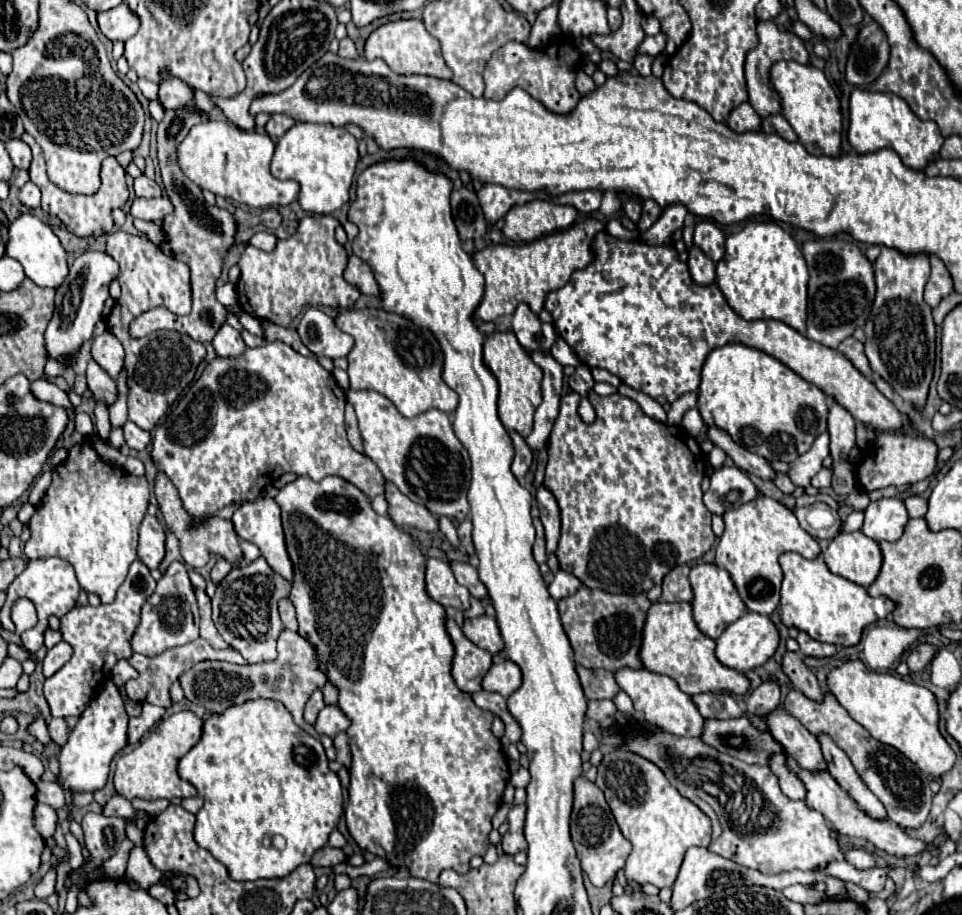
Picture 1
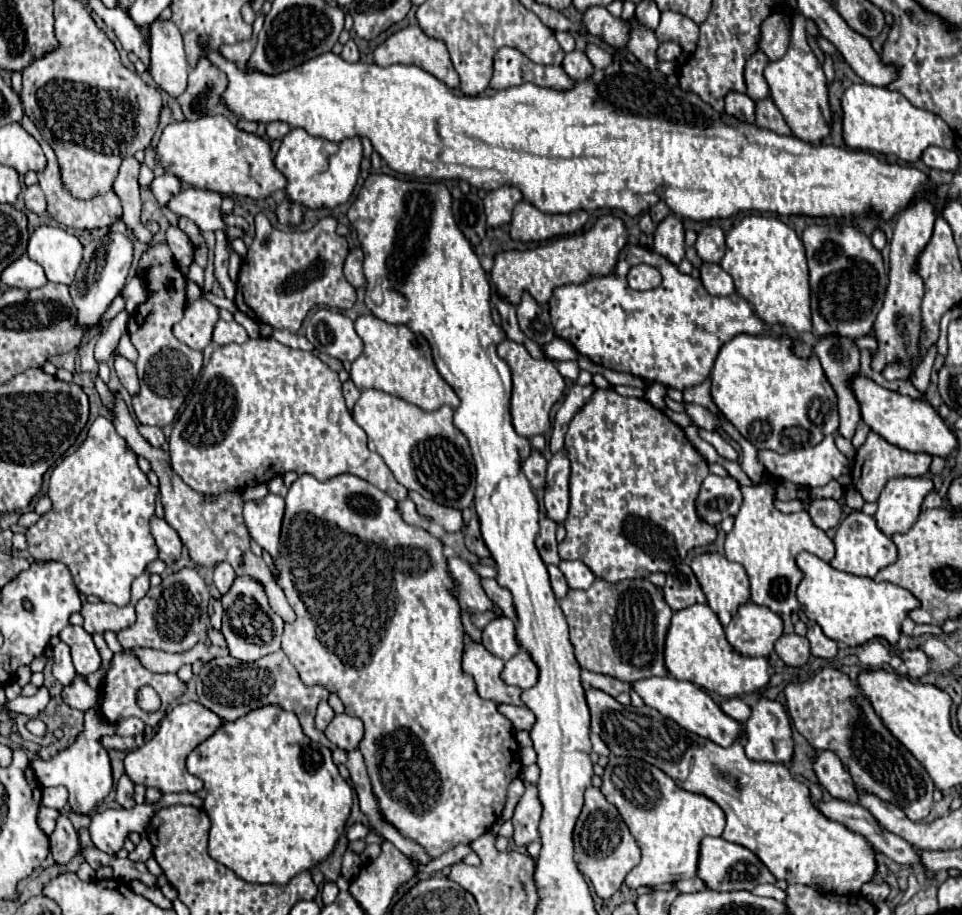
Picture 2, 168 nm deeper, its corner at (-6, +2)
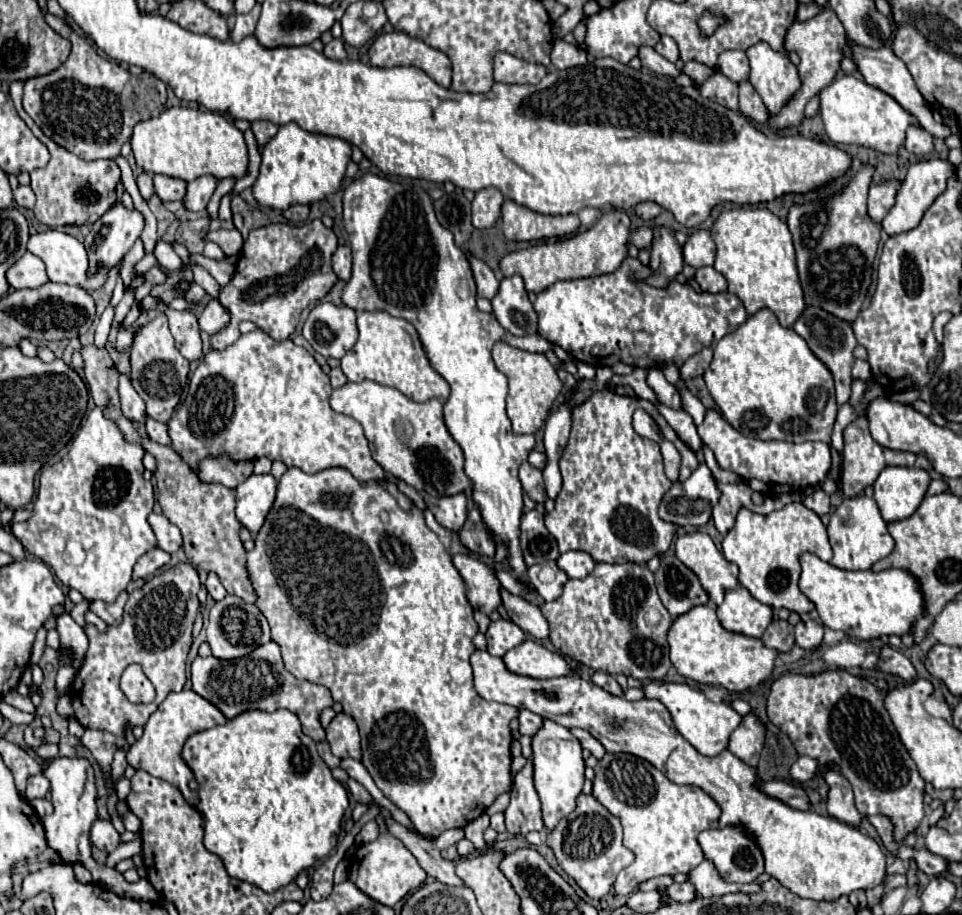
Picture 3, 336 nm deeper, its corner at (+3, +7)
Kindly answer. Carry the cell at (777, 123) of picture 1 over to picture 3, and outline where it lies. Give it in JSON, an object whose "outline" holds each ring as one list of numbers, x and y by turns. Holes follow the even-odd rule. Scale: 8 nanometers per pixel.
{"outline":[[739,82,739,110,757,124,765,124,769,112,749,82]]}

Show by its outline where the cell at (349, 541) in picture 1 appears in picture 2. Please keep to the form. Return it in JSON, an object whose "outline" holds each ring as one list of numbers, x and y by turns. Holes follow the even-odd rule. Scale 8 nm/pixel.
{"outline":[[300,475,288,489,286,495,286,515,282,523,282,537,280,537,280,557,276,561,280,569,278,585,284,589,292,609,296,611,296,621,284,627,282,635,282,649,298,669,300,679,306,685,322,685,330,693,336,693,348,715,360,717,364,723,364,737,358,745,360,753,364,755,368,777,372,781,372,791,378,799,380,813,386,823,394,825,398,833,410,841,416,841,430,859,438,859,442,853,456,845,470,845,474,839,484,835,494,821,500,817,502,807,506,803,506,787,512,779,518,777,520,765,520,747,510,733,512,723,496,711,494,701,484,701,476,691,470,677,462,671,462,651,464,651,464,627,460,621,460,605,454,595,450,595,452,579,448,575,446,559,442,555,440,539,432,537,428,531,420,527,406,525,396,511,396,501,388,497,384,491,376,489,368,481,356,475,336,475,328,481,318,481,312,475]]}

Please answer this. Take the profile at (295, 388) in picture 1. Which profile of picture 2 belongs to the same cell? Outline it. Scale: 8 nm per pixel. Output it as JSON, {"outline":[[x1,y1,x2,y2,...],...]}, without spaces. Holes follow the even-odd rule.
{"outline":[[272,337,248,339,242,345,230,343,212,353,196,391,198,395,186,403,184,411,172,425,168,453,172,469,188,487,202,493,208,503,214,503,226,491,244,491,246,487,268,483,288,471,298,475,308,473,318,481,350,473,372,483,396,501,408,497,408,489,394,479,384,459,368,449,366,433,354,423,346,409,338,373,316,355,302,349,290,349]]}

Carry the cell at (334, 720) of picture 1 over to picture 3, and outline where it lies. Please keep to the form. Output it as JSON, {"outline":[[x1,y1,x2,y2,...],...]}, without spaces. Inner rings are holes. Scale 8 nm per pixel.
{"outline":[[337,714,327,728,327,742,337,758,361,760,361,742,357,724,347,714]]}

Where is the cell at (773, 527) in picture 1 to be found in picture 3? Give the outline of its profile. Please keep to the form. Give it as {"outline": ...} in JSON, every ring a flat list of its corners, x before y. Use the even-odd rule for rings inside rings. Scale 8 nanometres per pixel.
{"outline":[[795,502,767,516,741,508,735,526,723,538,723,554,729,562,737,564,739,582,751,592,751,596,771,608,787,608,797,614,805,614,815,608,815,604,797,586,801,576,799,556,803,552,813,552,825,562,833,556,827,528,821,518,813,510,805,508,805,504]]}

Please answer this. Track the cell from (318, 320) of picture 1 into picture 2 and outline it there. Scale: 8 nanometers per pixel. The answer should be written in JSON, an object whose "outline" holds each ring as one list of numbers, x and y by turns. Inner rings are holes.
{"outline":[[318,309,308,325,306,339,320,351,340,361,354,361,362,353,362,339,354,331,352,319,338,311]]}

